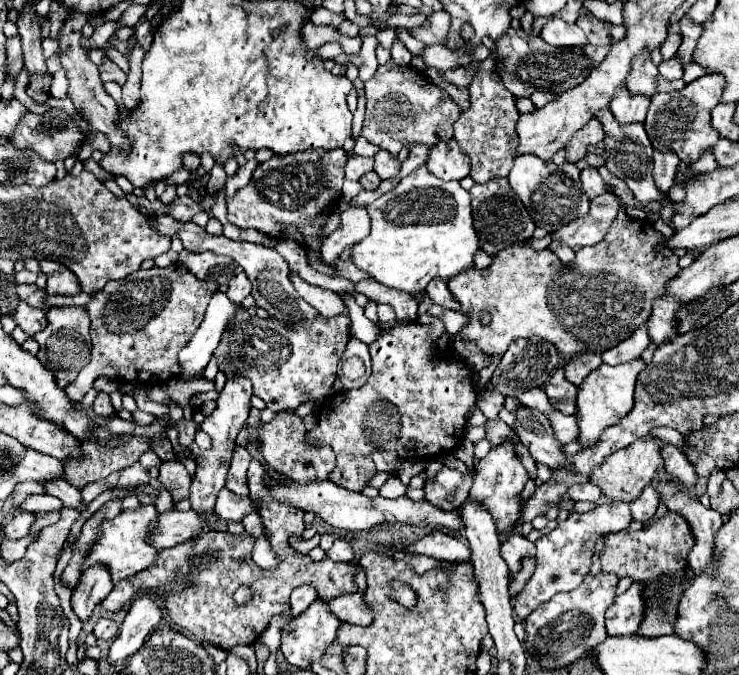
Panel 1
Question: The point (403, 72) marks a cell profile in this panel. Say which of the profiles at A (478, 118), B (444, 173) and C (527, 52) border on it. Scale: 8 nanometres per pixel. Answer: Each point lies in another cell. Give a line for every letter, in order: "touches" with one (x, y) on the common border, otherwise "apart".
A: touches (452, 124)
B: touches (439, 141)
C: apart

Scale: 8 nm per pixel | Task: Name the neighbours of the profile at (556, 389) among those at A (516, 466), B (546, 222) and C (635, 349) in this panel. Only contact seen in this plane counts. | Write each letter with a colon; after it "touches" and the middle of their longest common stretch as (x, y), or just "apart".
A: apart
B: apart
C: apart

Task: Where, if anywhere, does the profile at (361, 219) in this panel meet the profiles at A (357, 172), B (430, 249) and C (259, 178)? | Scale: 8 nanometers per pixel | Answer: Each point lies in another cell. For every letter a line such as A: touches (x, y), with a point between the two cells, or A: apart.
A: apart
B: touches (370, 227)
C: touches (322, 246)

